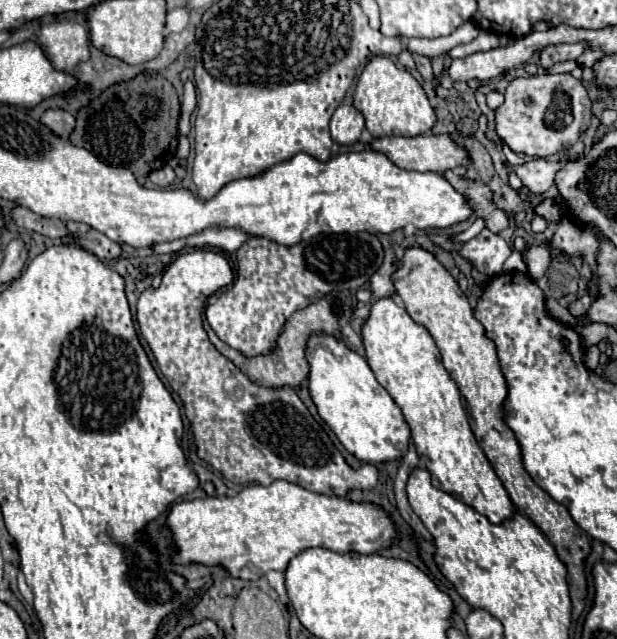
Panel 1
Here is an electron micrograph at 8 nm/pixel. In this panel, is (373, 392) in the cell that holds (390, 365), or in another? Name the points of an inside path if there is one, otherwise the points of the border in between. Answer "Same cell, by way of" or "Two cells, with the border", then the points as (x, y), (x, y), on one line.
Two cells, with the border (366, 359), (368, 366), (370, 366), (374, 376), (376, 376), (376, 380), (392, 396), (396, 406), (402, 410), (402, 414), (411, 430), (411, 443)

